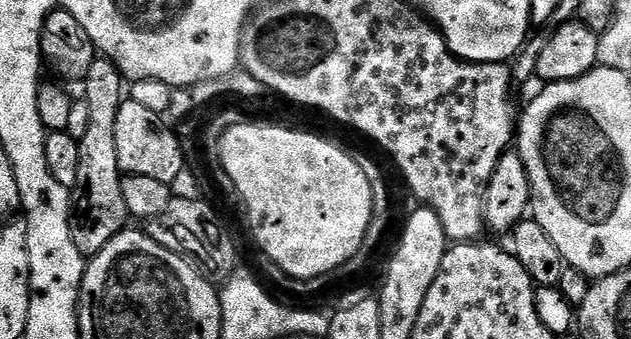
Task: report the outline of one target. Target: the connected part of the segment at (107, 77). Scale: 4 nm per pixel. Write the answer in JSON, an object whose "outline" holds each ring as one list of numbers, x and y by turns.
{"outline":[[97,58,84,78,83,87,83,98,91,110,91,123,87,125,87,134,83,134,79,142,79,182,75,189,73,237,81,255,92,258,98,256,111,238,126,231,128,224,125,223,131,220,127,202,123,200,119,153,115,151,115,120,119,118,119,106,126,95,127,84,114,64]]}

